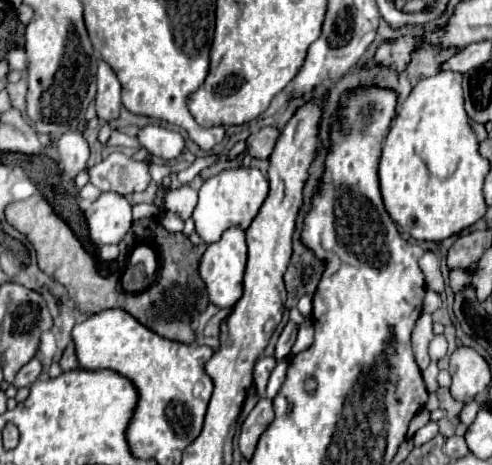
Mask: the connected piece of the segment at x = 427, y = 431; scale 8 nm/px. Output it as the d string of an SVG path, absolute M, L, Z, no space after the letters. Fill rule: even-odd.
M430 421L428 425L424 425L422 429L418 429L416 433L414 433L414 437L412 437L412 441L414 441L414 445L416 447L420 447L422 443L426 443L426 441L430 441L434 435L438 433L438 425L434 423L434 421Z

